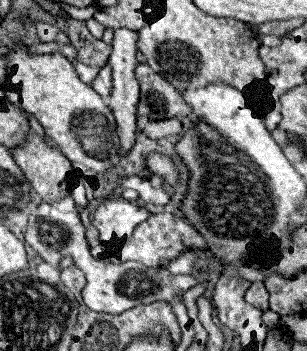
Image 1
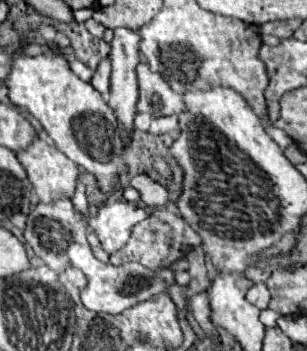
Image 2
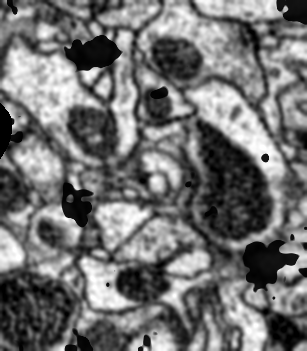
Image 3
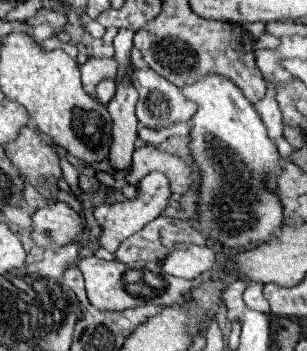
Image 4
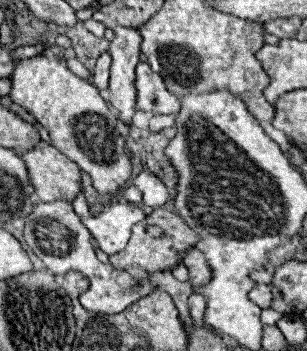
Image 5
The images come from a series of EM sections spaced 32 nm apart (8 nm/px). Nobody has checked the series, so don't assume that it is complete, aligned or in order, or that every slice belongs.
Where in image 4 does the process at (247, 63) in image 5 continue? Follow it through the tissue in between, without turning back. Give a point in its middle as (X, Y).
(182, 47)

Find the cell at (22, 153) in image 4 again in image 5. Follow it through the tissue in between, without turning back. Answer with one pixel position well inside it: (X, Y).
(56, 178)

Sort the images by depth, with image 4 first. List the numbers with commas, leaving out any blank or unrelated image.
4, 3, 1, 2, 5

